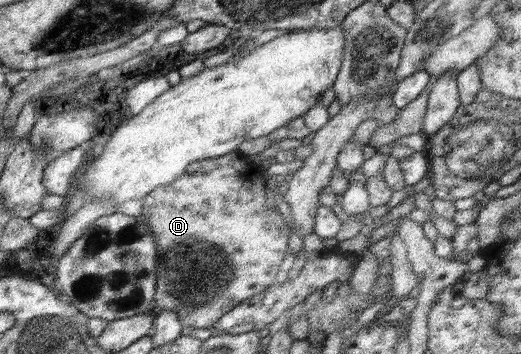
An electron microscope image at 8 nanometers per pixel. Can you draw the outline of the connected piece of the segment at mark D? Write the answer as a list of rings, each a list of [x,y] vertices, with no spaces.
[[[237,149],[219,158],[194,162],[177,181],[143,199],[141,214],[154,231],[159,250],[154,299],[159,311],[176,311],[184,327],[212,329],[241,302],[274,285],[288,251],[290,228],[282,213],[266,206],[260,169]]]

